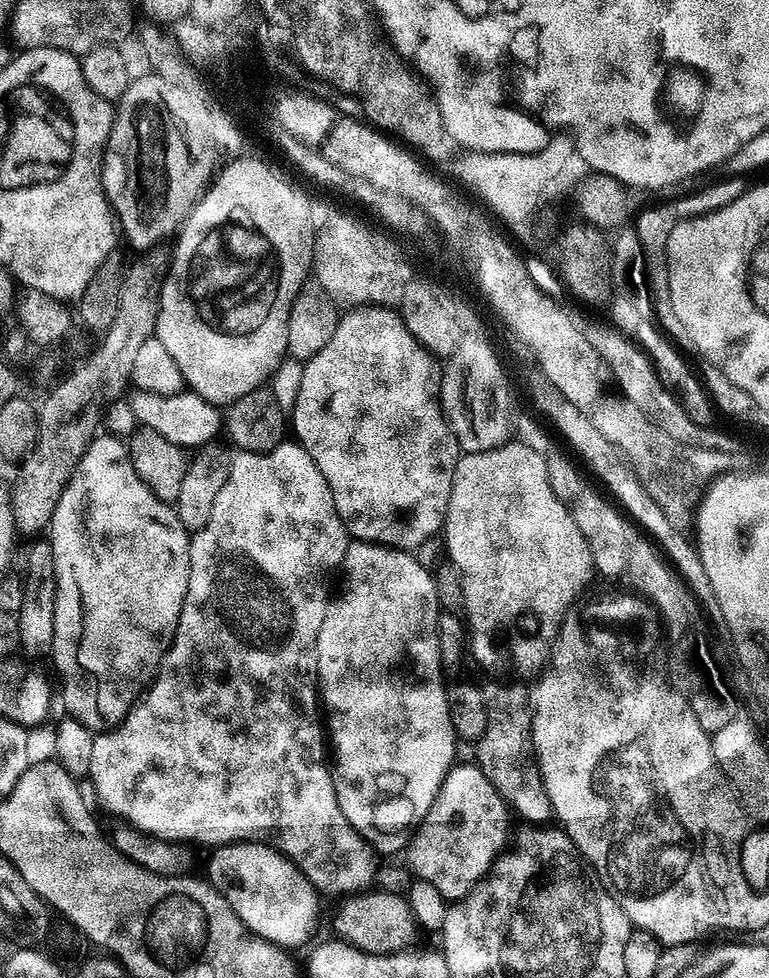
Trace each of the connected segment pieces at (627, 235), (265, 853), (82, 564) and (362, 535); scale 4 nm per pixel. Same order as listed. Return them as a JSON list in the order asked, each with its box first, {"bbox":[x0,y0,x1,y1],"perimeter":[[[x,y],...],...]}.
[{"bbox":[609,224,714,426],"perimeter":[[[630,224],[625,225],[615,233],[615,236],[612,240],[615,261],[617,263],[632,262],[630,282],[635,290],[630,294],[622,294],[609,303],[609,306],[611,305],[609,319],[616,322],[616,319],[621,316],[623,322],[632,327],[633,339],[652,361],[660,381],[679,398],[681,404],[691,413],[693,421],[707,426],[711,423],[710,418],[712,412],[714,413],[714,405],[703,383],[700,384],[689,364],[678,352],[680,350],[677,345],[656,325],[656,311],[652,304],[651,293],[646,285],[646,273],[641,258],[641,242],[635,227]]]},{"bbox":[208,842,322,950],"perimeter":[[[263,842],[221,844],[209,852],[208,883],[226,898],[230,910],[250,931],[289,950],[311,938],[322,896],[287,856]]]},{"bbox":[50,434,190,734],"perimeter":[[[111,434],[97,435],[86,454],[78,462],[70,482],[62,490],[62,498],[58,498],[58,506],[50,523],[50,541],[53,546],[54,562],[58,565],[58,652],[60,648],[60,684],[58,680],[58,696],[64,699],[64,712],[82,722],[94,734],[107,732],[116,727],[127,716],[132,705],[140,699],[140,693],[146,687],[146,681],[153,675],[159,665],[164,651],[172,645],[174,630],[178,626],[178,614],[182,614],[182,602],[186,598],[186,586],[190,582],[190,533],[182,526],[175,507],[167,500],[160,500],[142,482],[142,478],[134,470],[134,462],[129,445],[121,437]]]},{"bbox":[290,304,461,550],"perimeter":[[[370,304],[367,308],[353,308],[345,311],[336,321],[334,335],[330,342],[314,354],[314,358],[304,361],[302,370],[302,386],[298,386],[298,402],[294,402],[290,413],[290,432],[295,443],[300,444],[314,458],[314,466],[322,470],[322,478],[326,478],[326,486],[330,486],[330,494],[334,494],[334,510],[338,510],[338,518],[342,518],[344,528],[352,540],[365,540],[371,544],[386,544],[389,548],[416,550],[432,535],[439,533],[444,527],[444,515],[450,502],[450,486],[454,478],[454,470],[461,458],[460,447],[450,430],[448,420],[440,409],[440,378],[441,365],[437,357],[424,349],[419,342],[406,330],[404,319],[399,311],[391,308],[380,308]]]}]

